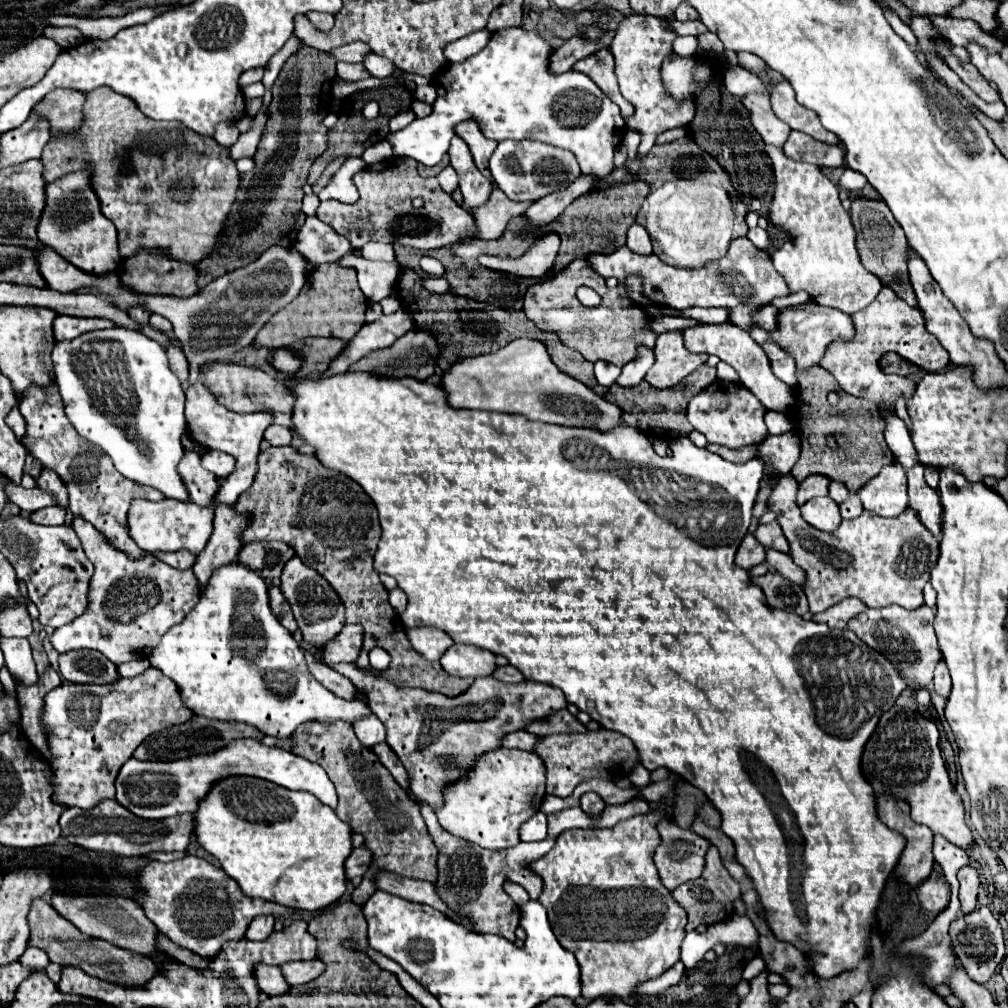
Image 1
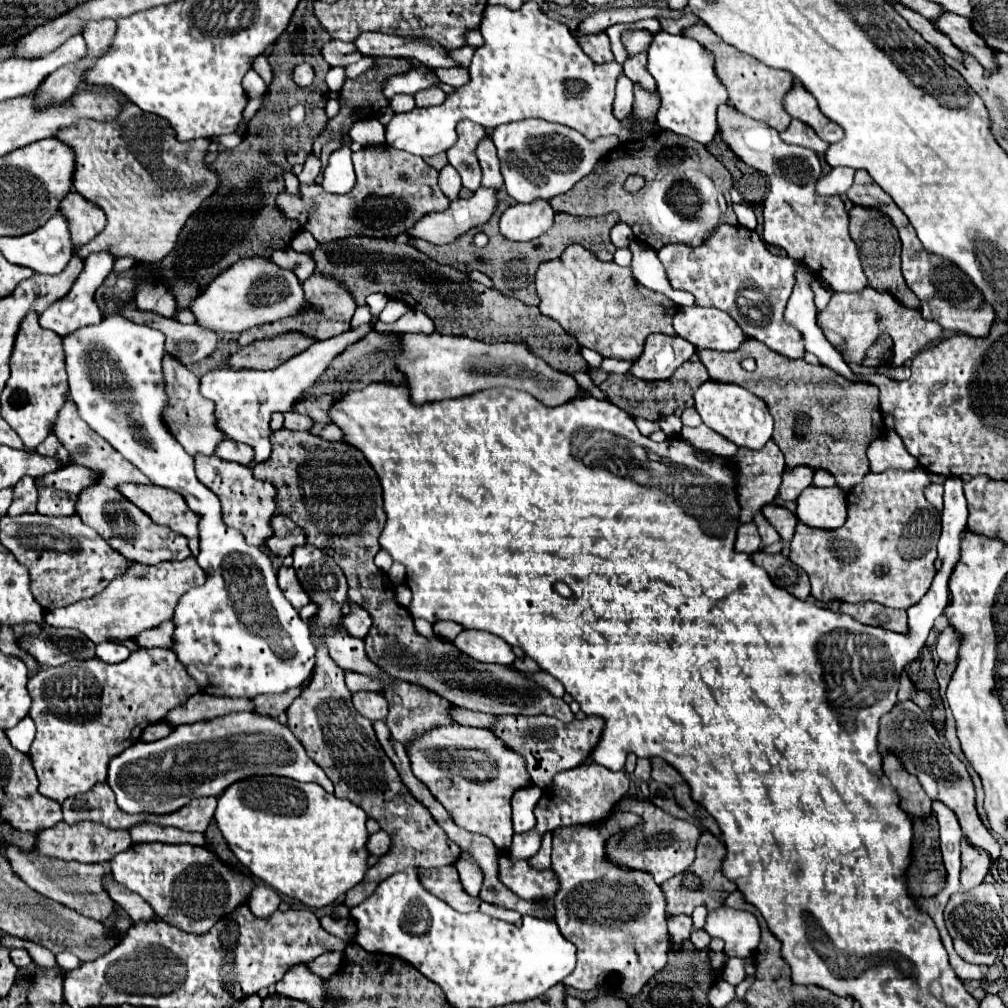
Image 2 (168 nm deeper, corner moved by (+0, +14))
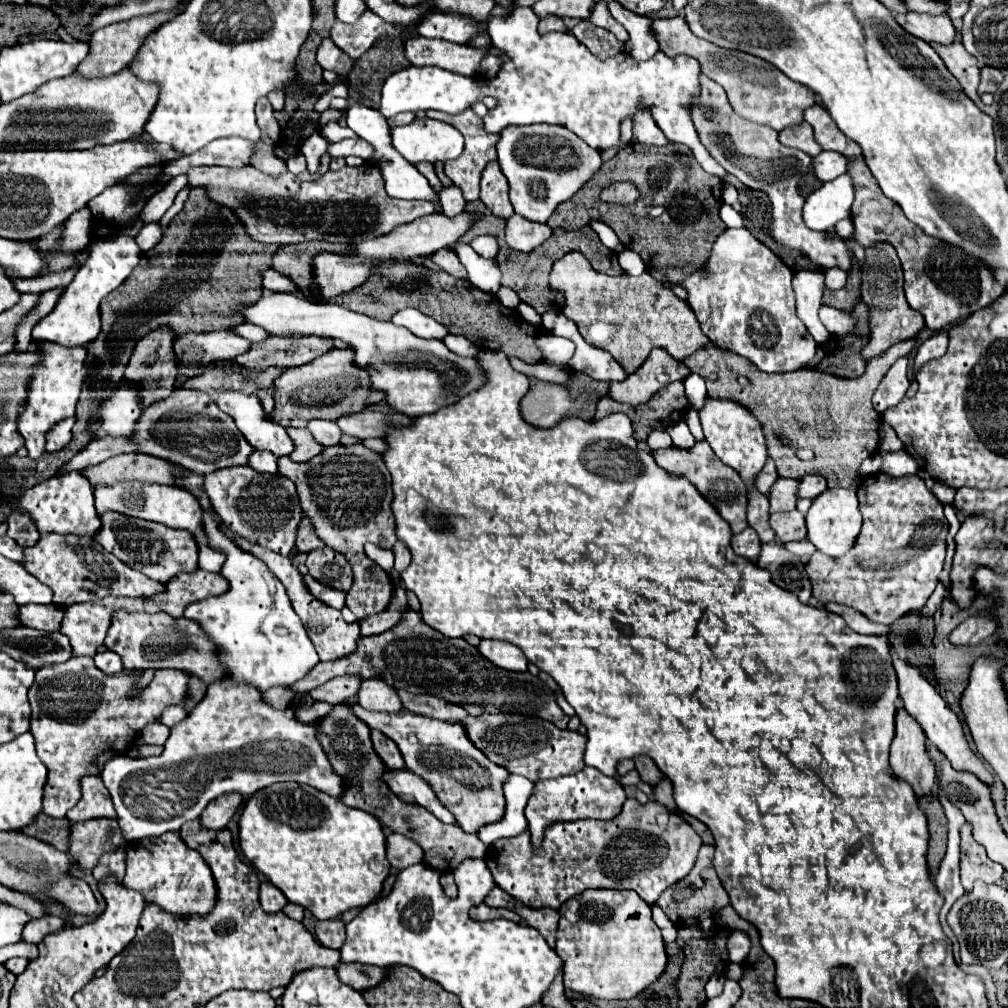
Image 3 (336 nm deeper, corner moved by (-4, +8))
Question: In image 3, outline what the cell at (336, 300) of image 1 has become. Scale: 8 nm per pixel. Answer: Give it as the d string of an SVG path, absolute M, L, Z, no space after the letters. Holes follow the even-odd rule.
M272 336L264 342L252 344L252 348L246 354L236 356L236 364L256 370L264 370L268 366L294 368L312 362L330 348L332 348L332 340L318 336L306 336L306 338Z

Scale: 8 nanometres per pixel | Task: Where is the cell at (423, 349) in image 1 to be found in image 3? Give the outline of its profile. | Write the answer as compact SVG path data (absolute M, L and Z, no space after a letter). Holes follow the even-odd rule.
M328 350L320 358L312 360L306 366L286 368L272 384L276 388L274 394L274 412L266 414L268 420L284 426L284 428L302 428L308 420L338 420L346 414L356 414L368 406L378 404L384 394L370 388L368 370L354 368L352 350Z

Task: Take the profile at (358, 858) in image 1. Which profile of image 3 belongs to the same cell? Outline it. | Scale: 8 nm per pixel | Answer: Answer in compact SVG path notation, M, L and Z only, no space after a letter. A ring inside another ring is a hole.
M390 834L388 836L388 860L394 868L408 868L412 864L420 864L424 862L424 850L410 838L402 836L402 834Z

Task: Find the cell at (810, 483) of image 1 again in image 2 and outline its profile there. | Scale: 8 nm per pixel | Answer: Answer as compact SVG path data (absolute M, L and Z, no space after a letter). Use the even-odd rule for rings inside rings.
M798 466L798 468L786 470L780 486L780 498L796 500L806 486L812 486L812 478L814 478L814 470L810 466Z

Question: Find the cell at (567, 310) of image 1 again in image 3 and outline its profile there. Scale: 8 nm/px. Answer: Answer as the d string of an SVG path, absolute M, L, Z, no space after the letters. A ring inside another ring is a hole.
M568 252L554 262L550 286L552 290L564 292L566 304L562 314L576 322L582 338L588 344L610 352L626 374L636 372L652 348L664 348L674 360L682 362L710 342L692 308L648 272L638 278L628 274L608 276L596 272L584 254Z

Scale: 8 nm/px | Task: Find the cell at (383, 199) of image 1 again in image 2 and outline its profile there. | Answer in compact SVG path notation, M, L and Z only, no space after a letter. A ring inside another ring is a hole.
M388 144L366 146L352 154L356 170L356 186L348 194L328 194L320 184L300 184L300 194L292 196L286 190L276 200L284 216L300 220L302 228L322 242L336 242L348 236L388 238L406 234L422 216L442 212L450 200L438 186L436 168L424 164L416 154L396 150Z

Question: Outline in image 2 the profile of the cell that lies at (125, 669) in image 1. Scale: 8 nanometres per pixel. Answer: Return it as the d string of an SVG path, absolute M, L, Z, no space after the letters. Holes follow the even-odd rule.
M102 642L102 644L96 646L96 656L104 662L118 664L118 662L124 662L130 656L130 650L122 644L116 644L116 642Z

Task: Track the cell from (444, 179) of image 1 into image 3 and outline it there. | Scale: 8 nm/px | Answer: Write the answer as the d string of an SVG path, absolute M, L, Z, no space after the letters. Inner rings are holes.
M448 186L440 192L440 204L442 204L442 212L450 218L458 216L460 212L464 212L464 204L466 200L462 198L462 192L456 186Z

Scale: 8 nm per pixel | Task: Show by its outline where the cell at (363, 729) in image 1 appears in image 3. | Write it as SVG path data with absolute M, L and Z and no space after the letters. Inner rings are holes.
M378 676L362 682L362 688L358 692L358 702L362 708L376 710L376 712L400 712L402 710L402 702L396 690Z

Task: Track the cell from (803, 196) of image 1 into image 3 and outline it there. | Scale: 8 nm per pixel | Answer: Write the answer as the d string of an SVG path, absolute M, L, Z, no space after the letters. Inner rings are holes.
M704 74L700 76L700 94L690 104L690 116L700 136L700 142L708 148L710 156L728 174L736 176L744 186L768 194L774 214L772 236L776 242L794 250L802 250L804 256L808 256L822 268L840 266L846 272L850 270L850 254L844 246L844 240L840 236L834 236L834 240L826 240L826 232L812 232L810 228L804 228L804 222L800 220L804 198L798 192L798 182L810 170L812 158L808 154L788 146L782 146L780 150L778 132L770 126L762 126L738 116L732 110L724 88Z

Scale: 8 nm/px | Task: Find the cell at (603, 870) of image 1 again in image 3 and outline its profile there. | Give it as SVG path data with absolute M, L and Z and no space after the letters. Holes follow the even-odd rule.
M592 890L590 900L584 900L584 894L566 900L560 908L556 952L564 962L566 988L594 998L604 998L604 1000L628 1000L658 980L658 976L666 968L668 956L664 950L660 928L654 924L652 914L644 904L644 900L640 900L640 896L632 890L614 896L622 896L622 904L612 906L612 890Z

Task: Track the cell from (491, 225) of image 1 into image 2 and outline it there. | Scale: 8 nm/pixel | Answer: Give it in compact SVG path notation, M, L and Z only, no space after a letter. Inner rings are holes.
M482 186L470 198L452 200L450 206L448 206L448 210L436 212L436 214L426 214L420 222L416 222L416 226L408 234L412 238L422 238L422 240L428 240L432 244L450 244L458 236L462 236L464 232L468 232L468 230L472 230L476 226L486 224L492 218L496 206L498 206L498 190L496 188L484 188Z

